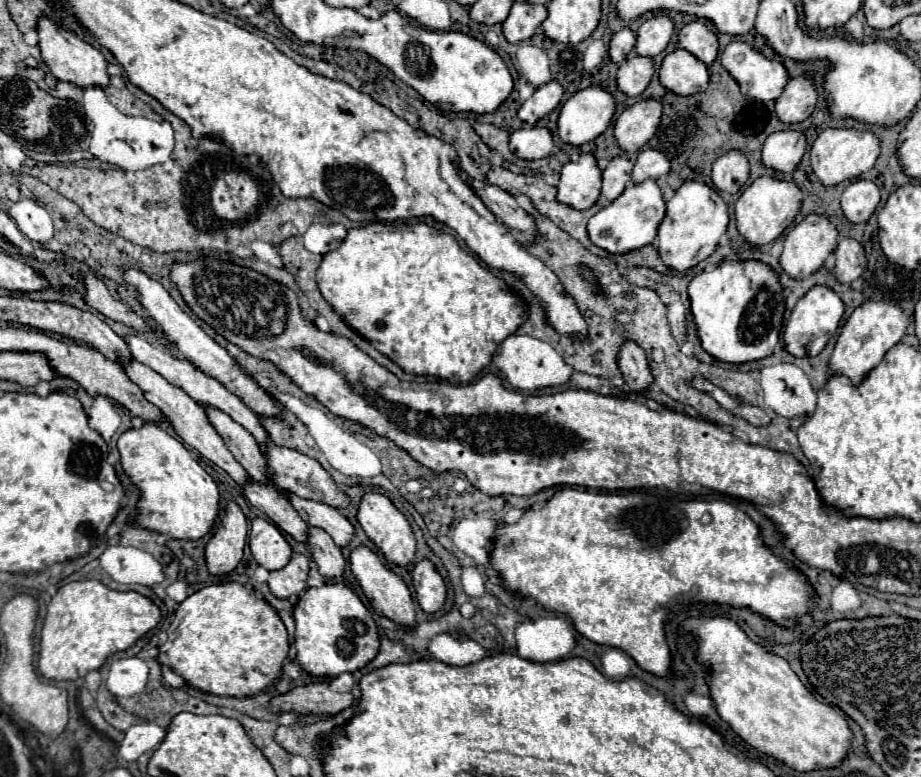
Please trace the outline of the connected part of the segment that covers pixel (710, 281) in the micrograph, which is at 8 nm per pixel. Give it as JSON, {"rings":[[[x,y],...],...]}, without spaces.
{"rings":[[[721,262],[713,272],[697,274],[687,286],[691,316],[701,348],[727,364],[745,364],[773,354],[779,342],[785,298],[775,272],[763,262]]]}

